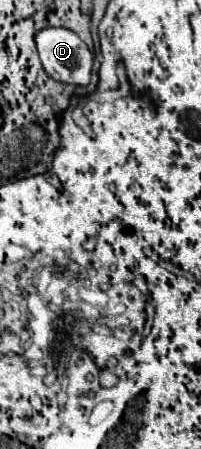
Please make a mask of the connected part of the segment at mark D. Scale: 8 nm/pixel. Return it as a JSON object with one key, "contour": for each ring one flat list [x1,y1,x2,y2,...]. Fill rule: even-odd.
{"contour":[[46,27,34,35,36,49,46,73,62,83,88,85,92,53,70,29]]}

